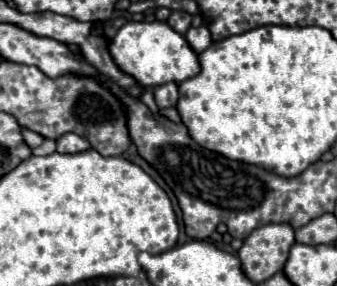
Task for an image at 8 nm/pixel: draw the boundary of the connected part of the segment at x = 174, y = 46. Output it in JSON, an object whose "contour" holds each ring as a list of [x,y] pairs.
{"contour":[[[127,21],[108,43],[114,63],[126,75],[132,75],[144,87],[156,87],[164,83],[180,83],[194,77],[200,71],[198,55],[192,51],[184,35],[176,33],[166,21]]]}

